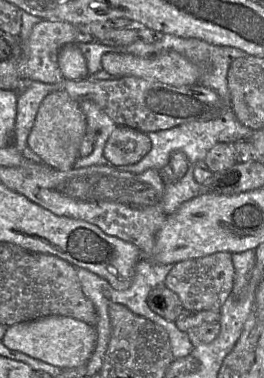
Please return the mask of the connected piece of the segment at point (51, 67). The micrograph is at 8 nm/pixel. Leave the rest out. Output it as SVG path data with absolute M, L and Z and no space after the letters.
M42 19L36 23L26 42L18 66L23 81L47 84L61 82L64 77L58 65L60 49L76 42L75 26L67 21Z

